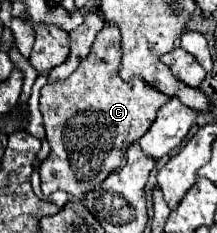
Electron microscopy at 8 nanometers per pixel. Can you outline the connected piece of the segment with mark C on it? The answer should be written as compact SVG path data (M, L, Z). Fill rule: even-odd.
M107 23L97 33L89 55L81 59L79 67L65 81L45 85L47 89L45 89L45 97L41 103L41 113L43 113L43 123L45 123L45 135L47 135L47 141L51 143L51 153L39 169L41 189L45 197L61 189L61 191L67 191L73 199L81 201L87 191L101 185L101 181L105 181L109 173L125 165L125 153L129 145L139 141L149 131L161 105L165 105L171 99L167 95L161 95L161 91L157 91L155 87L149 87L149 83L145 83L143 79L123 81L119 77L121 57L123 57L123 51L121 51L119 29Z

